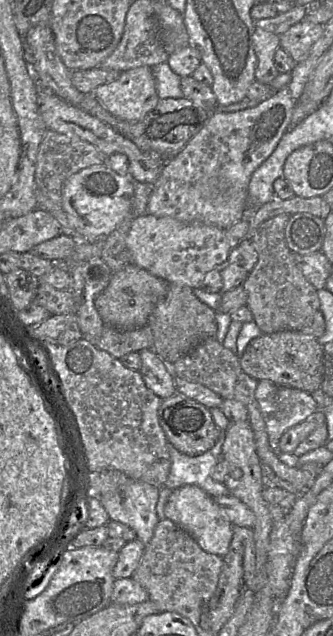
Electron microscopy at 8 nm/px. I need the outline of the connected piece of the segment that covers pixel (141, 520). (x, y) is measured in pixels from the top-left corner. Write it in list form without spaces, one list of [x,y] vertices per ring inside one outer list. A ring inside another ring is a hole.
[[[127,478],[117,489],[101,495],[100,503],[110,520],[129,526],[144,545],[151,540],[159,522],[156,504],[161,487]]]

